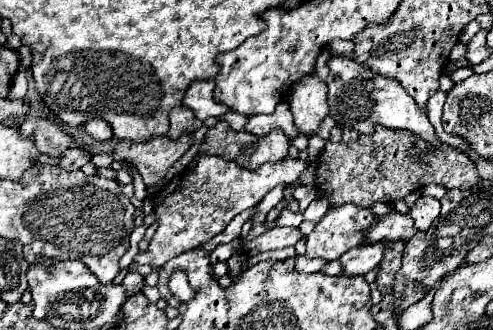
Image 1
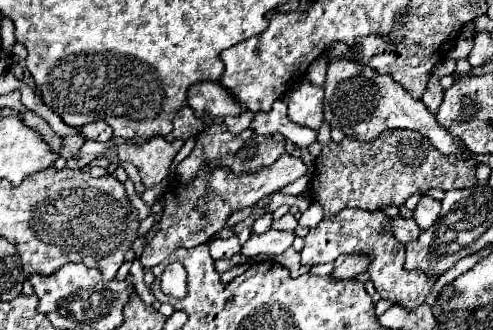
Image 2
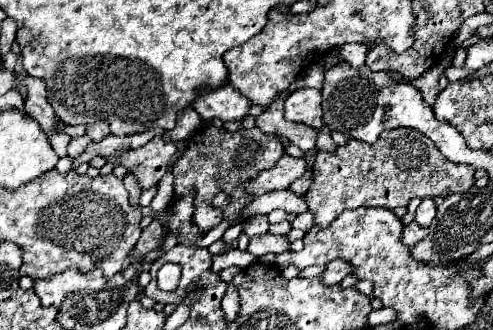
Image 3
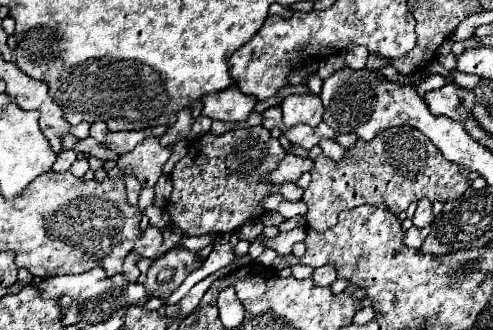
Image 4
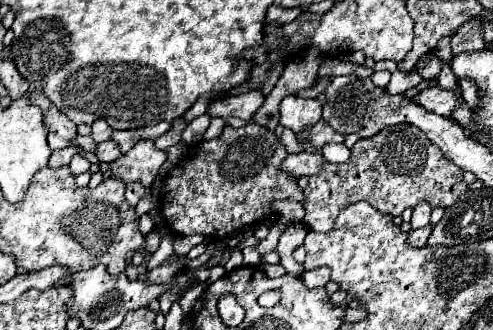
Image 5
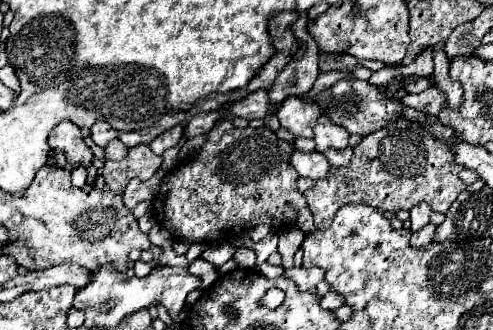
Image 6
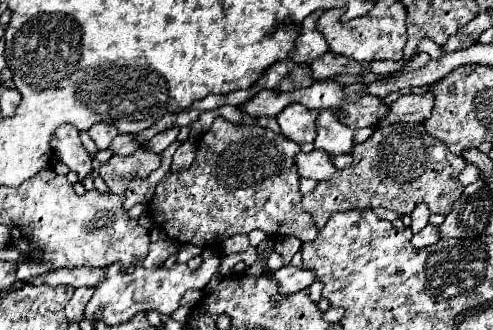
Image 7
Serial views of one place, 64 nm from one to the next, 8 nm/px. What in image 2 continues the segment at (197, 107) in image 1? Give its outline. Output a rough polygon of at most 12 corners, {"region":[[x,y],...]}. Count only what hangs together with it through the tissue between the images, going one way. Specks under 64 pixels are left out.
{"region":[[204,81],[188,90],[186,104],[204,118],[244,110],[218,86]]}

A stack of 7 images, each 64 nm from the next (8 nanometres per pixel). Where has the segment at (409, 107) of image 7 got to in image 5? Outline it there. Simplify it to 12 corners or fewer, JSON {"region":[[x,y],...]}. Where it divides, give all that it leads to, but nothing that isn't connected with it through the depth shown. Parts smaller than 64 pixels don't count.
{"region":[[434,86],[414,100],[428,112],[452,116],[458,94]]}

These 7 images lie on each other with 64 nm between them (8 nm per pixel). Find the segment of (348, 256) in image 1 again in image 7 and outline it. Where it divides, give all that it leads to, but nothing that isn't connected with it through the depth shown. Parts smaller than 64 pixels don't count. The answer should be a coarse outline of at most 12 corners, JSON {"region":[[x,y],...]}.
{"region":[[284,266],[272,278],[280,294],[308,288],[316,274],[304,268]]}

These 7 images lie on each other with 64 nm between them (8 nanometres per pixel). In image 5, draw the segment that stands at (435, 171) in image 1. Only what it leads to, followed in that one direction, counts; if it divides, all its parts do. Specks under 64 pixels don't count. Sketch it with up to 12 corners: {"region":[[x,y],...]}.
{"region":[[416,126],[358,140],[304,188],[304,224],[328,232],[366,200],[398,216],[446,208],[464,170]]}

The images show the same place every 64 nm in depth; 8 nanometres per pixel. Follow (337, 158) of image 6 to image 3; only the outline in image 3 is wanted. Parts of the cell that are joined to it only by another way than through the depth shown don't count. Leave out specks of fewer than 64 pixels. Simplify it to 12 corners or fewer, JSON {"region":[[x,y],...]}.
{"region":[[322,128],[318,132],[318,150],[332,150],[336,144],[330,138],[330,130]]}

